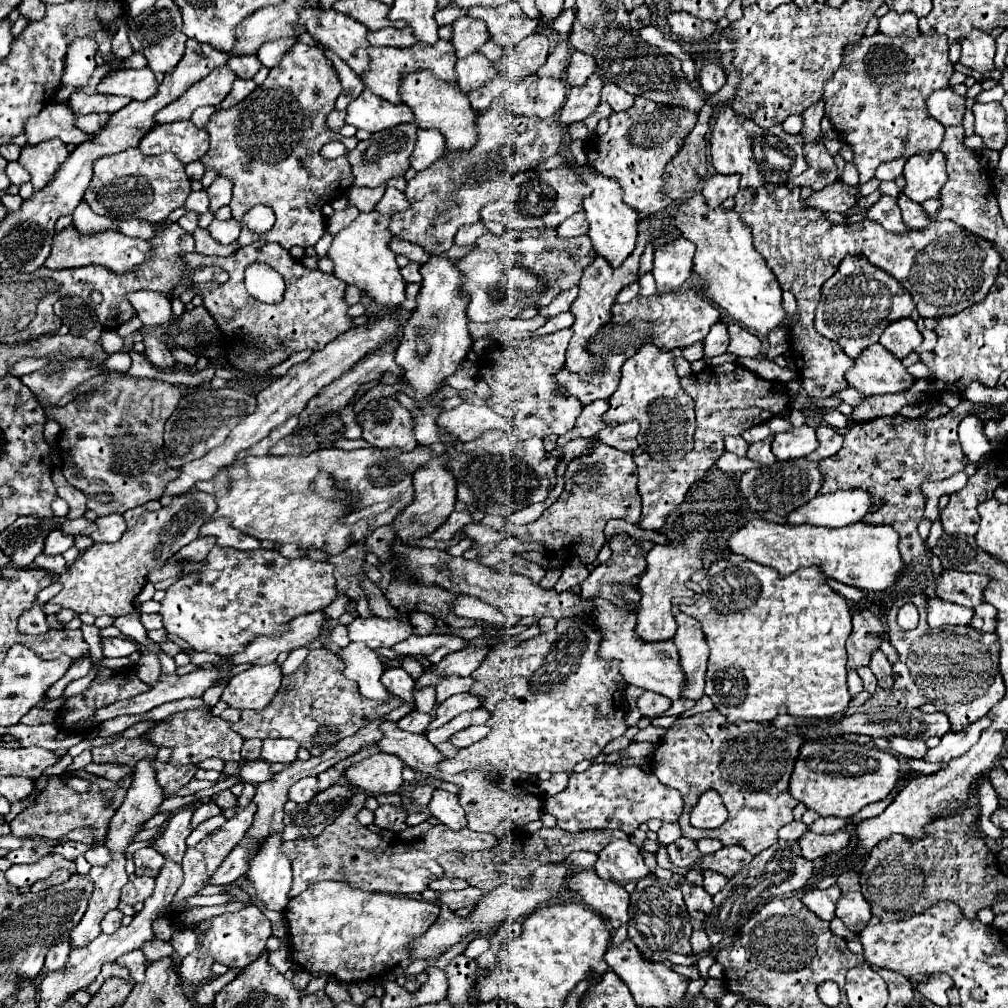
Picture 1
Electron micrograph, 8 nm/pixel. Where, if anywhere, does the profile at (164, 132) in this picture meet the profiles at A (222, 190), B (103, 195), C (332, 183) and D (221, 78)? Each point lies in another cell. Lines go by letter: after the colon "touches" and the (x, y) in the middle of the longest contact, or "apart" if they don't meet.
A: apart
B: touches (161, 153)
C: touches (208, 143)
D: touches (173, 121)

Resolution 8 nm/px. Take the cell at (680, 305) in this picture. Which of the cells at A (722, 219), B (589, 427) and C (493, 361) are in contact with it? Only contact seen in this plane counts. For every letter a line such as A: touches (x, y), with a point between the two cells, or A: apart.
A: touches (708, 299)
B: touches (595, 400)
C: touches (562, 394)

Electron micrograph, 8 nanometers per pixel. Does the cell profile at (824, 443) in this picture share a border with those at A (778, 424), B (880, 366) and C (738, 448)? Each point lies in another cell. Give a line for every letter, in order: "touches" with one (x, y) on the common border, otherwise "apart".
A: apart
B: apart
C: apart

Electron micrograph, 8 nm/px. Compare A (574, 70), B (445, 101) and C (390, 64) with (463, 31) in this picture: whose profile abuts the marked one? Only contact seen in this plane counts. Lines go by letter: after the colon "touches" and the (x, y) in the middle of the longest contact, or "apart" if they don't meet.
A: apart
B: apart
C: touches (454, 49)

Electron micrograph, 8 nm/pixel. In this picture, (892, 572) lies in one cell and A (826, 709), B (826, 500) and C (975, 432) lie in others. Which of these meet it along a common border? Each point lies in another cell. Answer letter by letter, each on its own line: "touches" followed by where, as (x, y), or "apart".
A: touches (790, 573)
B: touches (824, 526)
C: apart

